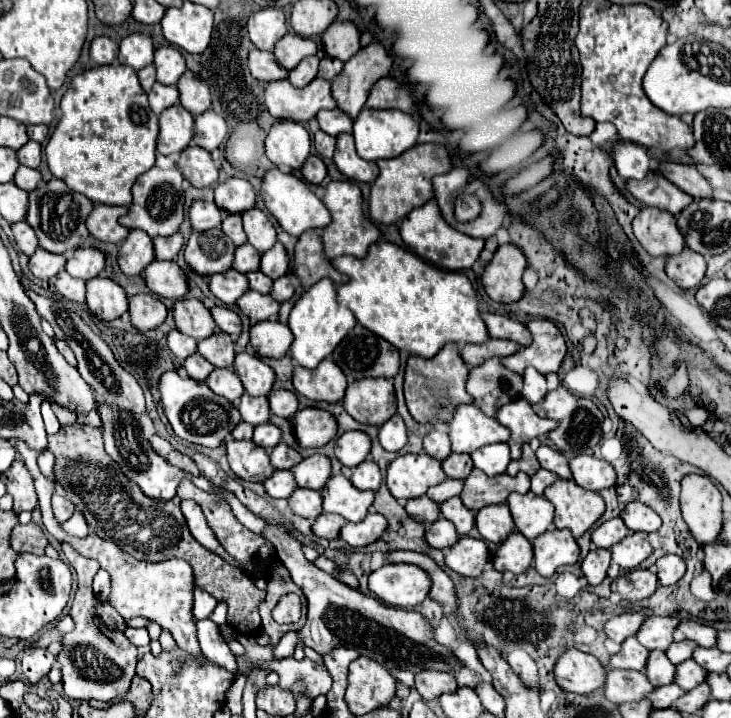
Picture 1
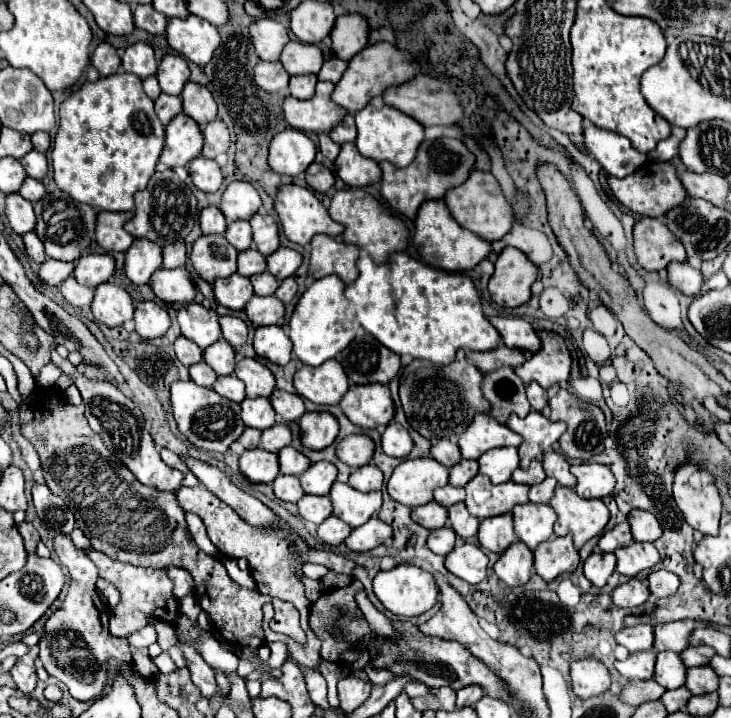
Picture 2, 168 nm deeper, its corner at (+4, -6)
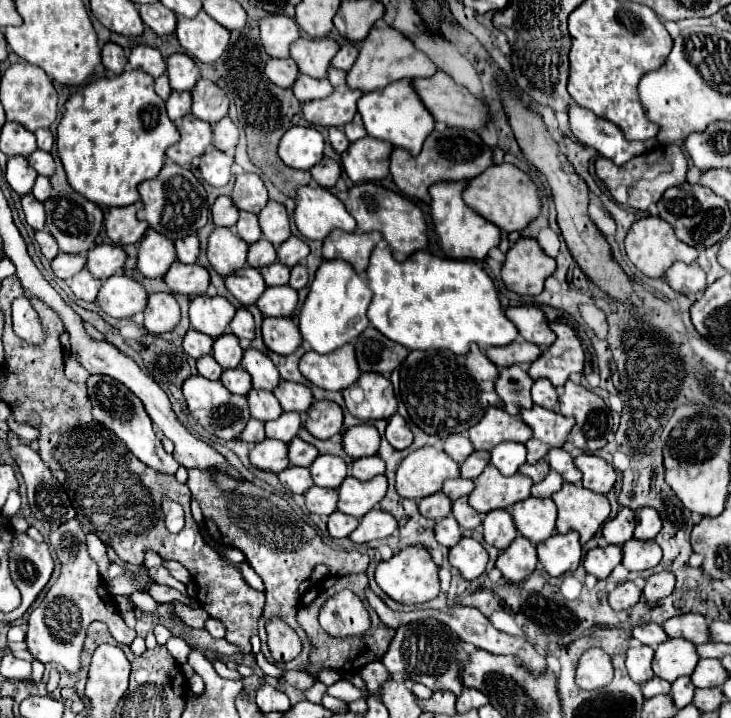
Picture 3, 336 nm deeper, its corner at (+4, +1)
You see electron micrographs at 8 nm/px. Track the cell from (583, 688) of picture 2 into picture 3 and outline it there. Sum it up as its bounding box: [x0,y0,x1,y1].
[577,649,613,689]

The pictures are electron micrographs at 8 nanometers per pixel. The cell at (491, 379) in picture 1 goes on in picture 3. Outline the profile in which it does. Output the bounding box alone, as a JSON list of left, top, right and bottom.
[495,365,533,415]

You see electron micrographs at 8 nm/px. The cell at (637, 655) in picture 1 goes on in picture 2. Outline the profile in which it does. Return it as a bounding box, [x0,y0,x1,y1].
[615,652,655,680]

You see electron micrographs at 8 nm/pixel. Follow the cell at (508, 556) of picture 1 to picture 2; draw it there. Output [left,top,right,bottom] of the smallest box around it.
[493,542,533,586]

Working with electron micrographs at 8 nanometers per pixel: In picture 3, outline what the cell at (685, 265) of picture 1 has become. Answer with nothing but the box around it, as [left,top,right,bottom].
[665,263,707,295]

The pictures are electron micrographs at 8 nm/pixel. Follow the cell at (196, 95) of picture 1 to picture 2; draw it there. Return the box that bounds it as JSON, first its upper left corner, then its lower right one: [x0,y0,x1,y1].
[181,82,217,128]

